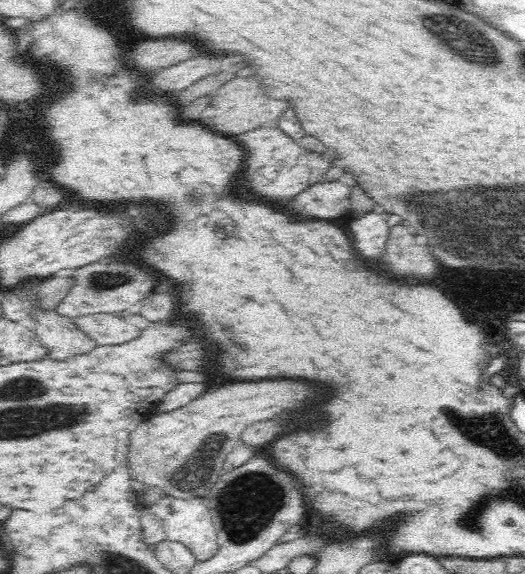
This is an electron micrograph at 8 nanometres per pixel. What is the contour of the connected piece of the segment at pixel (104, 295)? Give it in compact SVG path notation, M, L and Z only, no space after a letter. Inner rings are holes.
M111 262L111 264L89 264L75 269L72 276L74 283L69 292L75 292L75 300L69 304L68 316L73 320L81 315L90 315L97 312L123 312L135 306L139 300L149 298L158 285L155 276L141 266L133 266L131 262Z

